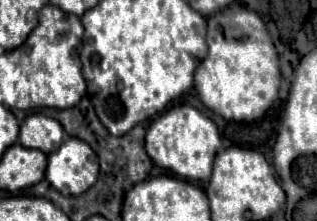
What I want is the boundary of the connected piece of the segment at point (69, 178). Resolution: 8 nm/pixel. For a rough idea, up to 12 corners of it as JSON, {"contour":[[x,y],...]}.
{"contour":[[77,137],[47,155],[45,179],[63,195],[95,183],[97,155]]}

